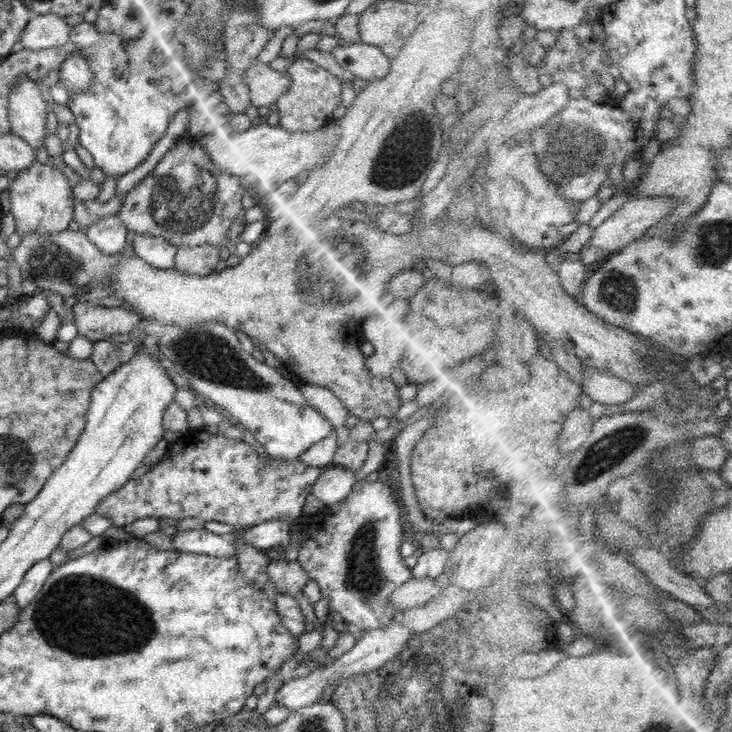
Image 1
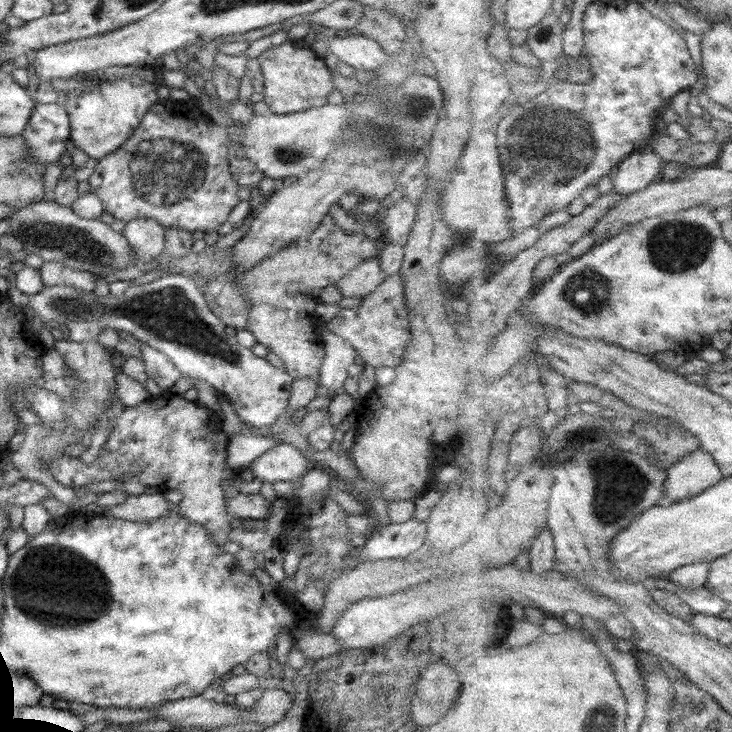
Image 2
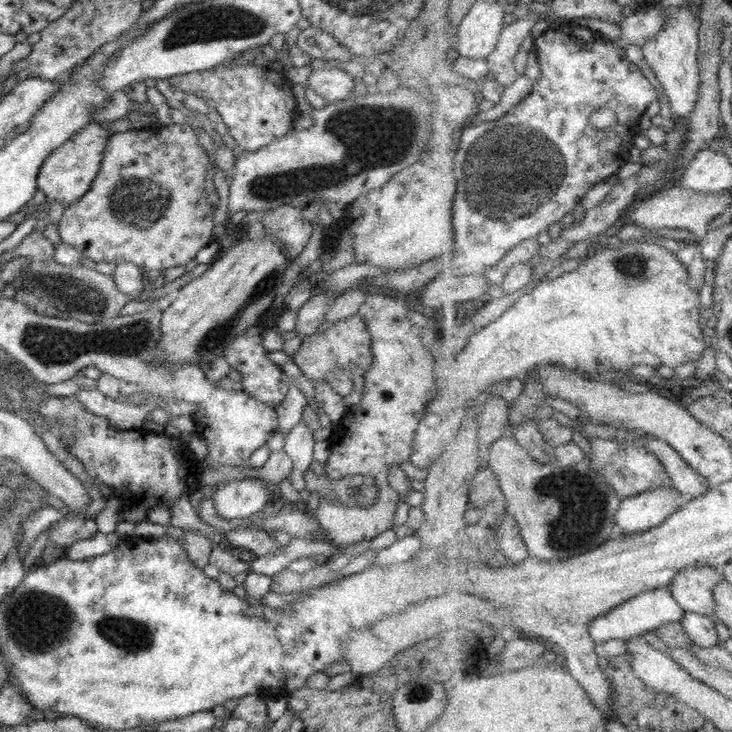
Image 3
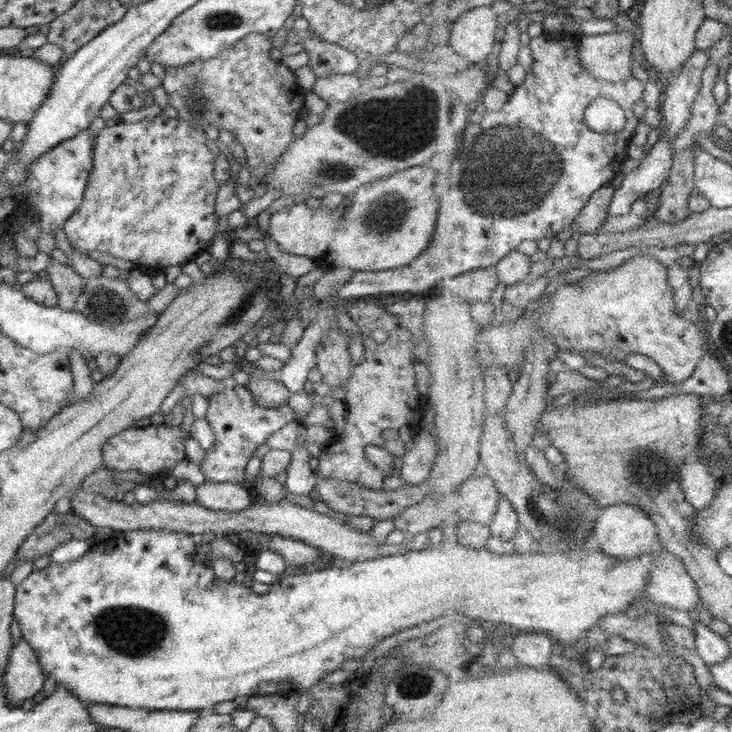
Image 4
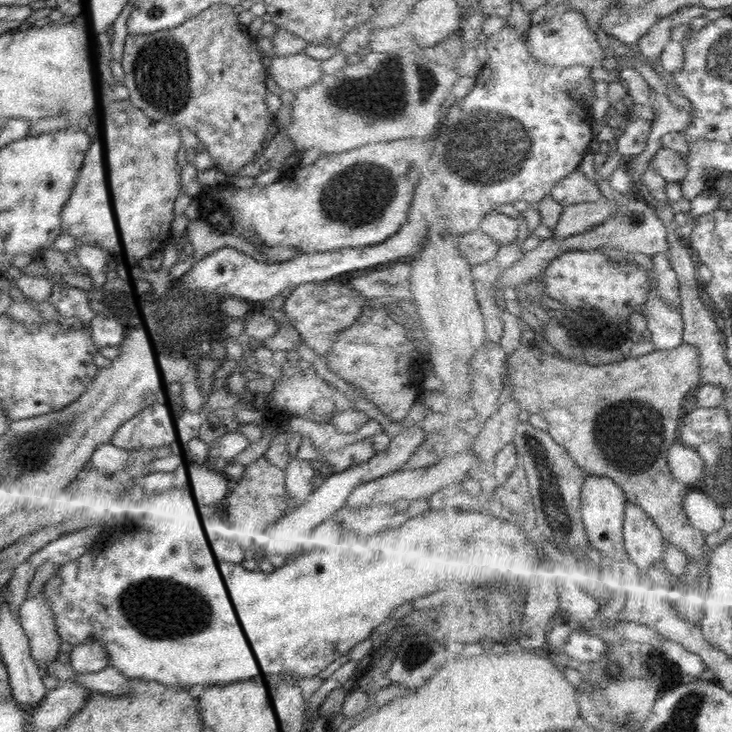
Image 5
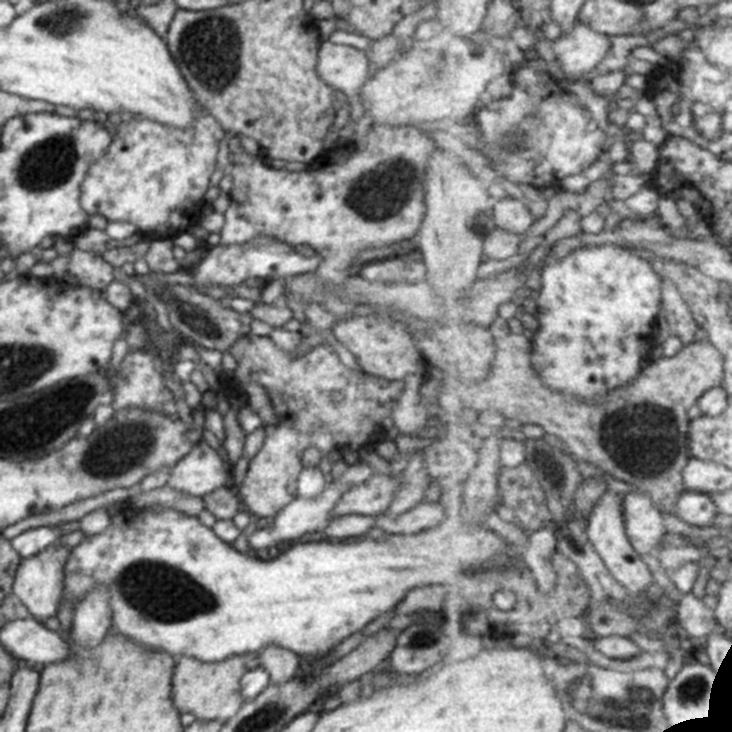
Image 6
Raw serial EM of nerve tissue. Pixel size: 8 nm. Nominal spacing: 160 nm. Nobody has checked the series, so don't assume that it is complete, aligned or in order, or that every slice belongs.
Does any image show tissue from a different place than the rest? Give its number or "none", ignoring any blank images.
none

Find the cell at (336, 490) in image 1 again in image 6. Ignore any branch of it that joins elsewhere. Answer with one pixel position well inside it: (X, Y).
(201, 473)

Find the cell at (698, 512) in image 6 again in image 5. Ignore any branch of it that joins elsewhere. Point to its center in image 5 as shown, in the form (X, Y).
(702, 513)

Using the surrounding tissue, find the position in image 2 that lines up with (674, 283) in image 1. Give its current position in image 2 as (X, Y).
(651, 284)

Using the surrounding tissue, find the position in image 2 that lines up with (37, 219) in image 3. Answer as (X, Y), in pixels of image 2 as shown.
(70, 183)

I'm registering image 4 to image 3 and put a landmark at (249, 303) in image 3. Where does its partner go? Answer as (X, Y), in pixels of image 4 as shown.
(249, 298)

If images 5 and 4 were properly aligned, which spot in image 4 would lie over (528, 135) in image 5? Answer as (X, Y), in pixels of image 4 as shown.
(548, 162)

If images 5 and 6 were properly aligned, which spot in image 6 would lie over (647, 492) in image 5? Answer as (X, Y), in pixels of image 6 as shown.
(667, 495)

